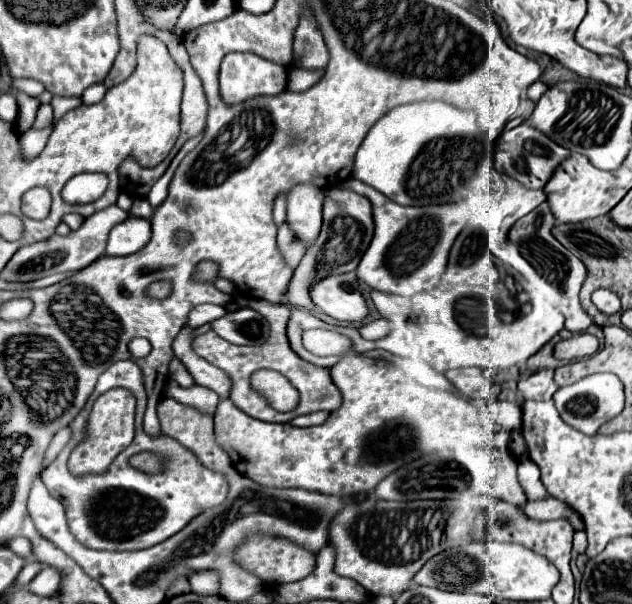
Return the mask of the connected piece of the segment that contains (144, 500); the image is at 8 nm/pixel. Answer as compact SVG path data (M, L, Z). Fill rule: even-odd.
M133 360L115 362L109 370L99 376L99 382L89 396L89 406L85 406L77 418L71 422L73 440L63 448L63 452L45 468L41 480L49 488L53 496L63 498L63 506L67 510L67 522L73 536L95 550L143 550L151 548L173 534L181 532L199 512L207 508L221 506L227 498L227 478L211 468L199 464L197 456L189 452L183 444L175 442L169 436L147 436L143 432L143 372ZM109 388L129 388L137 398L137 414L135 414L135 440L125 448L123 454L115 458L111 470L101 476L73 476L67 470L67 458L85 437L87 416L91 412L91 402L97 400ZM141 450L165 454L171 458L169 466L161 474L143 474L129 466L129 458Z

